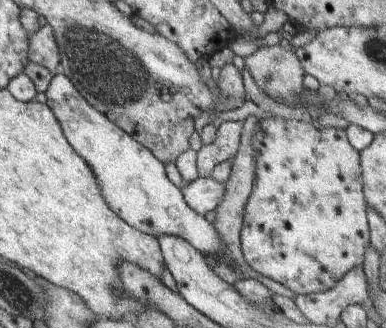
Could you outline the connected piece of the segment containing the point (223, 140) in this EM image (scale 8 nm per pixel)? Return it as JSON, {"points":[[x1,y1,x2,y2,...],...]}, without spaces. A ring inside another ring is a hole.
{"points":[[224,121,217,129,216,140,212,144,204,144,197,152,197,173,200,178,211,178,215,168,224,161,233,159,242,141,243,122]]}

